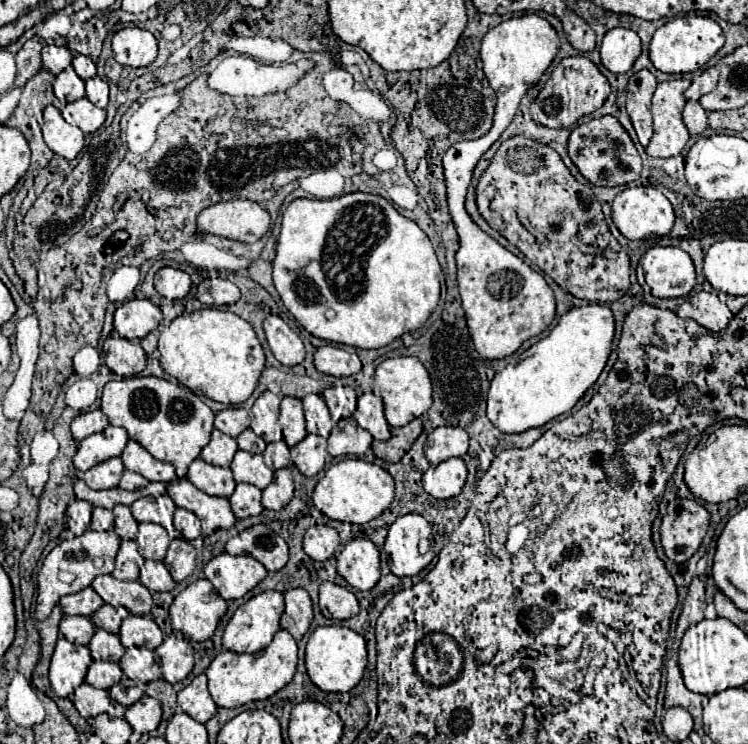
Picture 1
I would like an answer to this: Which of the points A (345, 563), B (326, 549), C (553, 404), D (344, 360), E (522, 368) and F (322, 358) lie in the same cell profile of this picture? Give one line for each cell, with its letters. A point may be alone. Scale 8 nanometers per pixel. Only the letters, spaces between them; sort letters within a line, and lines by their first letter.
A
B
C E
D F

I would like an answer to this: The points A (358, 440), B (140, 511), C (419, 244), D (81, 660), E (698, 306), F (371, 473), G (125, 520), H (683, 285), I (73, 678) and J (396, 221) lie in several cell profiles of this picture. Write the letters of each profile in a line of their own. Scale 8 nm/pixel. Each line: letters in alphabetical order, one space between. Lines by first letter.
A
B
C J
D I
E
F
G
H

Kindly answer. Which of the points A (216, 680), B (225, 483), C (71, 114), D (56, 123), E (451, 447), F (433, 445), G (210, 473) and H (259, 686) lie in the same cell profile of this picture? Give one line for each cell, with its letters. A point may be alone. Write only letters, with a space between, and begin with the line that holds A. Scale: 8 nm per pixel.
A H
B G
C
D
E F

